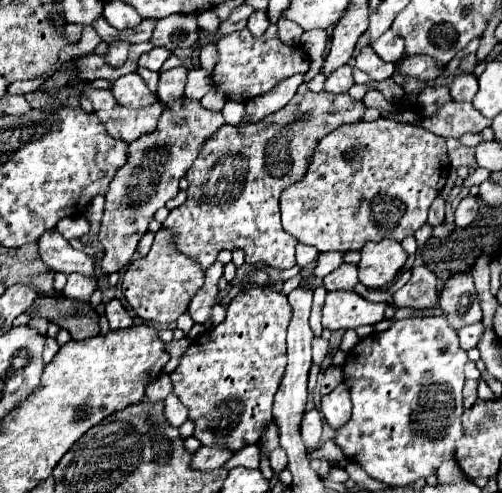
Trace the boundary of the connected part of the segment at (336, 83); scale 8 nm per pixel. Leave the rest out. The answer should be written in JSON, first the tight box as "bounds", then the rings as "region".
{"bounds":[325,66,355,94],"region":[[[341,66],[337,72],[333,72],[327,78],[325,90],[333,92],[333,94],[341,94],[341,92],[347,92],[353,84],[355,84],[355,80],[353,80],[353,68],[351,66]]]}

